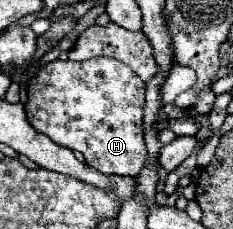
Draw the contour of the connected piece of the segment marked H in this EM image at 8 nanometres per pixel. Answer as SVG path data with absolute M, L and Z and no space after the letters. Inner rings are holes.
M53 60L29 82L29 100L25 110L37 132L49 136L59 146L81 152L85 162L101 174L135 178L147 158L141 122L143 104L145 82L119 60Z

